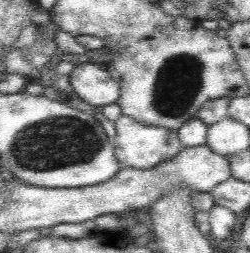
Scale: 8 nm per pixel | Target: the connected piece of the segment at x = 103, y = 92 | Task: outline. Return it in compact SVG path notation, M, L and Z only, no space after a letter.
M95 62L77 63L69 77L75 94L91 106L115 104L119 98L119 83L111 78L106 66Z

